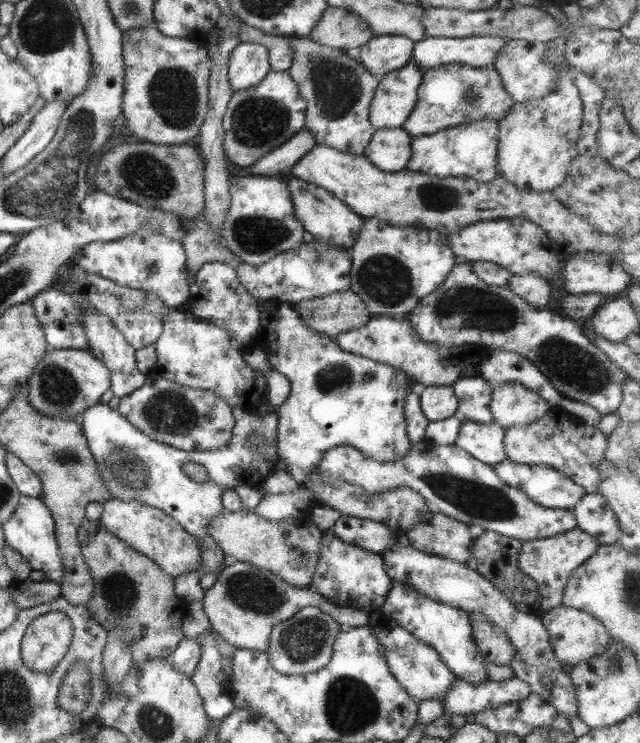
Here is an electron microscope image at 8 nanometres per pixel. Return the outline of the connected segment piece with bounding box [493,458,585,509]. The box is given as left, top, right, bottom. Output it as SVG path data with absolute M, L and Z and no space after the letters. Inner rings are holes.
M510 459L493 465L500 480L525 492L536 504L551 509L572 509L585 490L551 467L530 466Z

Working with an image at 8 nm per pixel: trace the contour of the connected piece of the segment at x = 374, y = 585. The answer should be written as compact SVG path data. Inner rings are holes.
M332 529L323 532L320 559L309 587L312 592L319 593L325 600L337 606L372 612L379 611L384 605L392 584L393 580L388 576L380 555L340 541Z

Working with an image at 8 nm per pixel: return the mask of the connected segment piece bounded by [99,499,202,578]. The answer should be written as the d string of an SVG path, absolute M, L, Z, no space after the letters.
M110 499L104 502L104 510L99 519L104 529L112 533L116 539L124 541L128 546L152 560L161 570L172 578L188 572L202 572L202 551L196 543L196 537L186 530L171 516L135 500L124 501Z

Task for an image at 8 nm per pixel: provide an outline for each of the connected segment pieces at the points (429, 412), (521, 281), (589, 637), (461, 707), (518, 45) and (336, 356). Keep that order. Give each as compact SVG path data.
M425 387L420 389L420 393L421 409L429 421L444 420L456 414L459 400L452 387Z
M535 272L512 275L508 279L507 287L537 308L544 308L552 294L549 282Z
M564 607L552 608L540 616L543 625L548 631L550 646L552 647L556 660L563 668L570 668L594 659L597 654L605 651L611 643L611 636L606 627L587 612L579 609Z
M515 677L504 681L474 683L457 678L443 698L443 714L478 714L490 708L524 700L530 693L530 685Z
M512 39L500 49L500 53L496 54L496 63L493 67L502 80L504 90L515 103L544 98L554 89L552 85L554 85L555 70L548 60L546 49L548 49L546 42Z
M268 299L263 303L259 302L259 309L260 327L262 329L260 333L266 344L264 351L268 362L274 371L285 374L286 378L290 381L291 390L288 397L284 400L281 406L276 408L276 415L278 417L276 445L277 456L285 460L285 463L287 464L286 471L296 482L302 484L302 480L305 479L305 476L308 476L311 473L311 470L317 466L317 464L322 460L325 452L328 452L328 449L330 448L349 444L350 446L356 448L356 450L362 452L364 456L369 456L374 460L382 460L384 462L398 460L410 450L412 444L407 435L407 424L404 416L403 404L409 384L414 383L414 379L412 379L411 376L406 376L401 370L396 370L387 364L382 364L381 362L370 360L368 357L346 352L343 348L340 348L338 343L335 343L331 337L312 331L301 320L299 312L293 307L293 303L285 303L279 301L278 299Z

